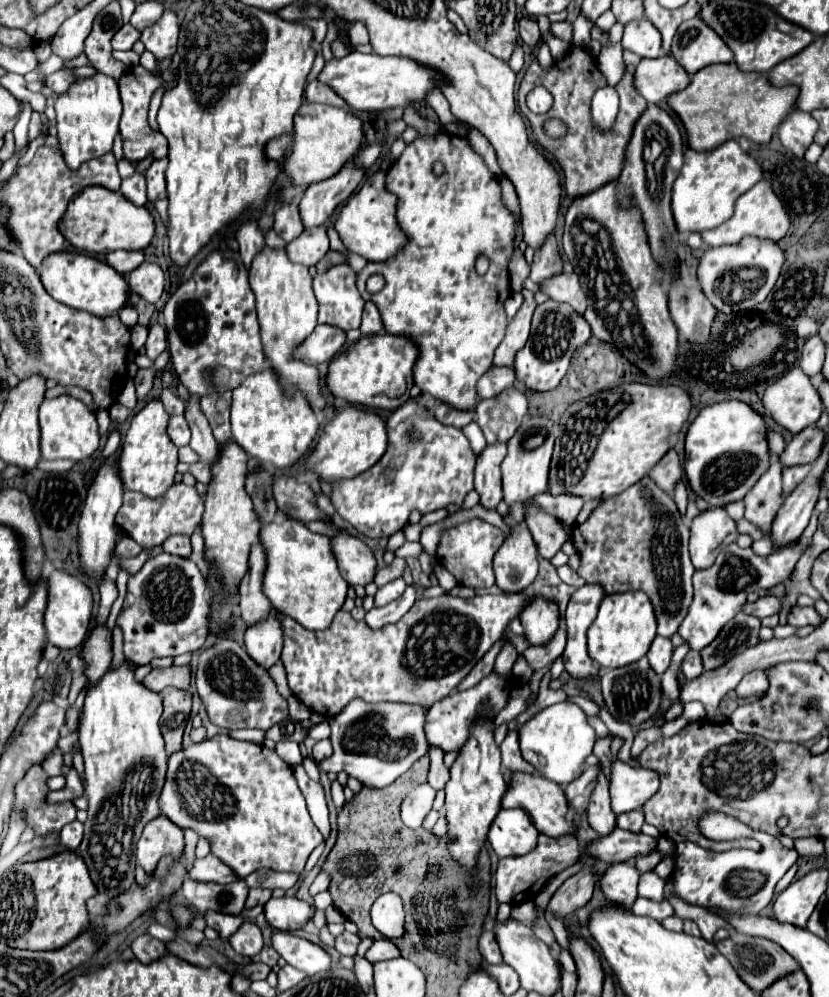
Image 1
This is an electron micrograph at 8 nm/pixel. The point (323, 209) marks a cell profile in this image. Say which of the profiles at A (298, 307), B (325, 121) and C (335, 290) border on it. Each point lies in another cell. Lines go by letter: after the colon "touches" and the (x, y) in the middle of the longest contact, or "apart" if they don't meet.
A: apart
B: touches (334, 173)
C: apart

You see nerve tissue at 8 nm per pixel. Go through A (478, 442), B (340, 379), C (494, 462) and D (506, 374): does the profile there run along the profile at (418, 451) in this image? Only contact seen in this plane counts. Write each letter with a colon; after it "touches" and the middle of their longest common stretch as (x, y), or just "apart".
A: touches (469, 442)
B: touches (400, 405)
C: touches (472, 473)
D: apart

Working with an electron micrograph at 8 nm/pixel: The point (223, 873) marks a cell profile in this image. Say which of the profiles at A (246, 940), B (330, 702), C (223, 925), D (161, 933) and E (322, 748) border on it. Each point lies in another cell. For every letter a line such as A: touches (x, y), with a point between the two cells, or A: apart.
A: apart
B: apart
C: apart
D: apart
E: apart

